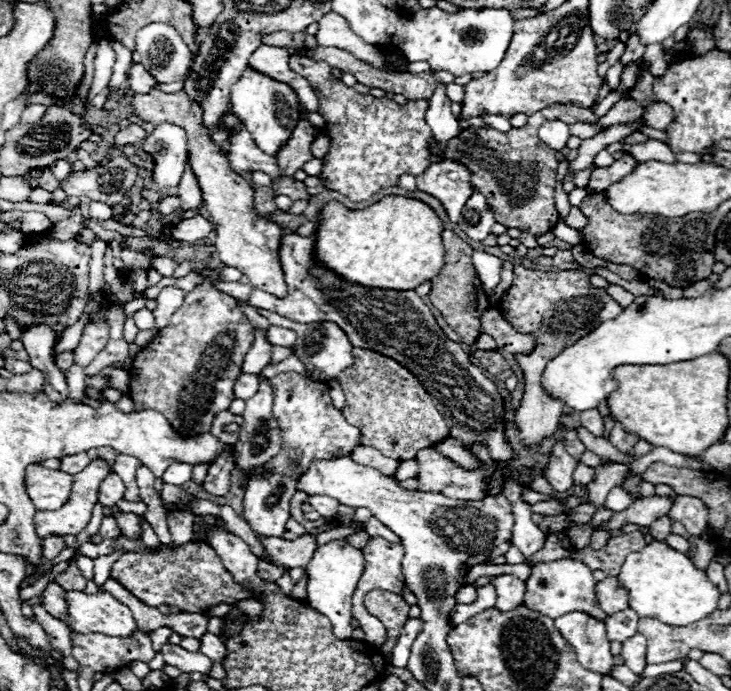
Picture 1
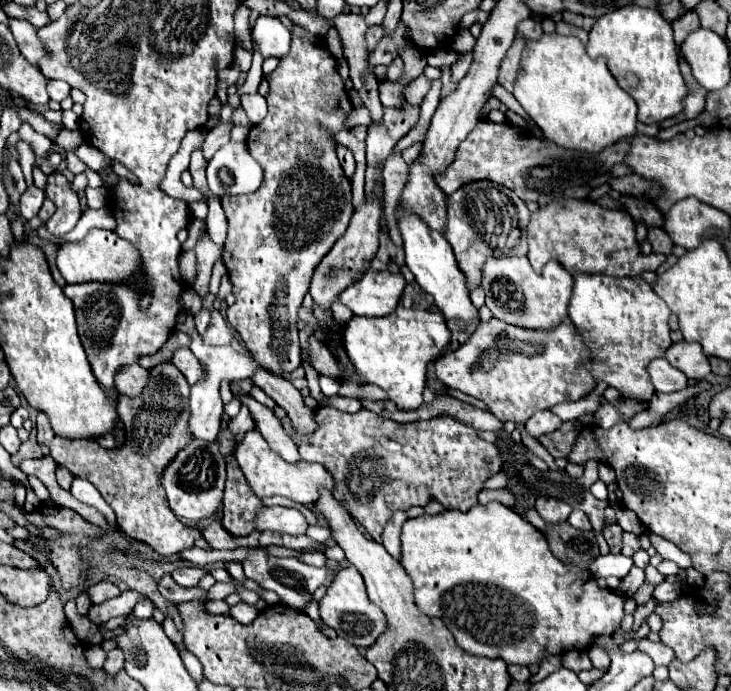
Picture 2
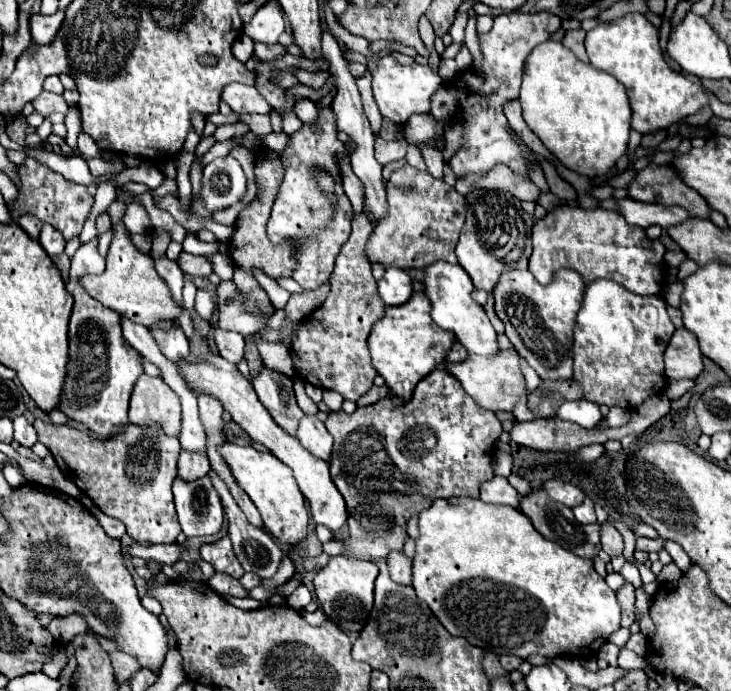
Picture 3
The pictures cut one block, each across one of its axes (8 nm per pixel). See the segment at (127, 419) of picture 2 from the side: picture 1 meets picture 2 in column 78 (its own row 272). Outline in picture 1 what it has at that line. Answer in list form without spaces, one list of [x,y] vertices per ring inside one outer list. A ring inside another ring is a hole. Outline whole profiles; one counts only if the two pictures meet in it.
[[[452,230],[442,232],[442,242],[444,242],[444,268],[438,272],[438,276],[432,278],[432,290],[430,290],[430,302],[440,310],[444,316],[446,324],[452,326],[460,338],[468,342],[476,342],[478,336],[482,334],[480,318],[486,308],[490,308],[488,296],[482,288],[482,282],[478,278],[478,272],[472,264],[472,254],[474,248],[468,246],[464,240],[460,240]]]

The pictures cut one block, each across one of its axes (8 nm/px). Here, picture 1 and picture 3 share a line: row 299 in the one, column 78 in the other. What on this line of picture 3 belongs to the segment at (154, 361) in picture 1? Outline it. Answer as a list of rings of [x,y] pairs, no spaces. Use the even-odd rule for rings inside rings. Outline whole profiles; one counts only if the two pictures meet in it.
[[[30,156],[24,160],[24,164],[18,166],[18,172],[20,172],[24,192],[18,196],[18,202],[14,200],[14,204],[12,202],[8,204],[8,210],[10,210],[12,218],[16,220],[16,212],[18,214],[30,212],[30,214],[38,216],[42,222],[52,224],[58,232],[62,232],[62,236],[66,240],[78,236],[82,226],[84,226],[84,220],[86,220],[86,216],[92,208],[92,202],[94,202],[92,196],[86,192],[86,186],[66,180],[62,174],[52,172],[50,168],[42,166],[40,162],[36,162]]]

